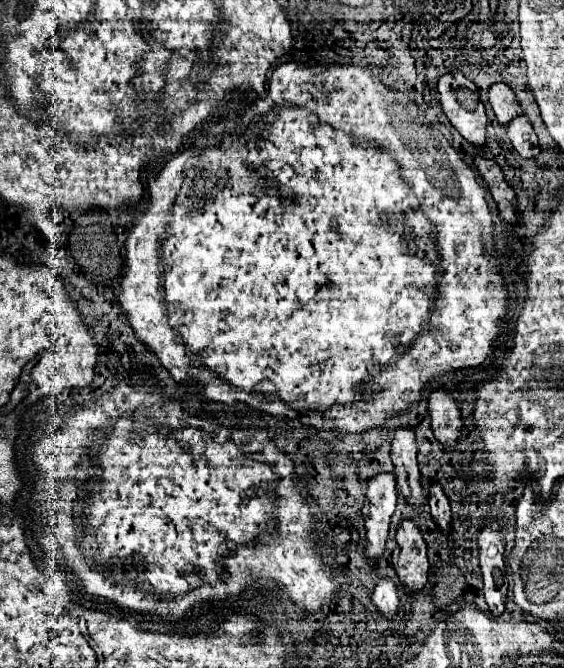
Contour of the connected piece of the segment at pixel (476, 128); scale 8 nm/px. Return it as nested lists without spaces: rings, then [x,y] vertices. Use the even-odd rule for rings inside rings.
[[[452,71],[438,79],[440,105],[452,127],[472,145],[484,145],[486,141],[486,113],[478,97],[478,87],[464,73]]]

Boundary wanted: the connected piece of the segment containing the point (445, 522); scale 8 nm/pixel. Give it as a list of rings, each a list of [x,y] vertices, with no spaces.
[[[432,481],[428,489],[428,507],[430,507],[430,515],[436,521],[436,525],[444,527],[446,531],[450,527],[450,505],[448,505],[446,493],[436,481]]]

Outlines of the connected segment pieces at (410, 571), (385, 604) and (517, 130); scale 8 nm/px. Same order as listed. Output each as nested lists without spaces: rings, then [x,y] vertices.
[[[404,519],[396,531],[396,549],[392,551],[392,565],[398,579],[410,589],[418,591],[428,581],[430,563],[426,559],[426,543],[422,531],[410,519]]]
[[[378,577],[374,583],[374,603],[380,613],[386,617],[394,617],[398,611],[398,589],[390,577]]]
[[[518,115],[518,119],[514,119],[508,127],[506,127],[506,133],[514,145],[514,149],[530,159],[530,157],[536,157],[540,153],[540,145],[538,145],[538,137],[530,125],[530,121],[524,117],[524,115]]]

